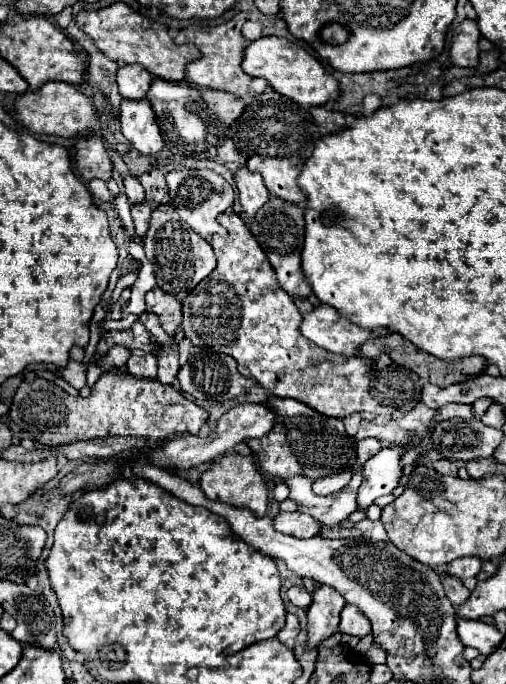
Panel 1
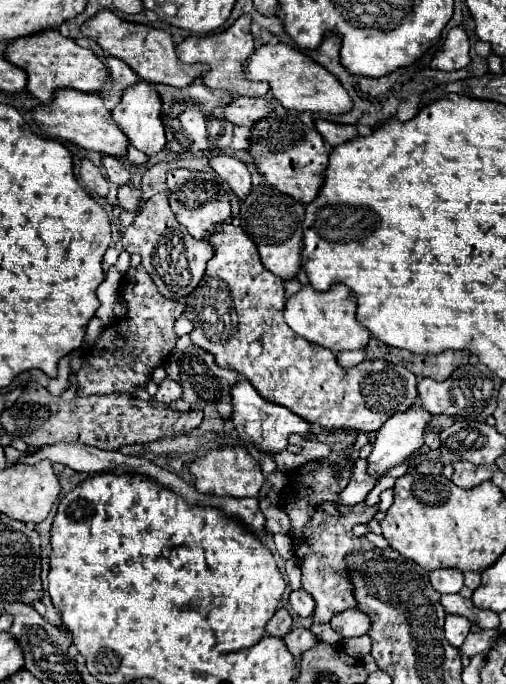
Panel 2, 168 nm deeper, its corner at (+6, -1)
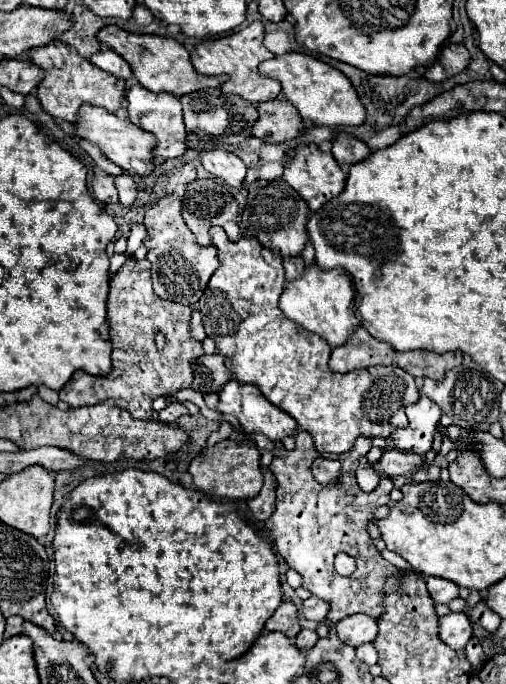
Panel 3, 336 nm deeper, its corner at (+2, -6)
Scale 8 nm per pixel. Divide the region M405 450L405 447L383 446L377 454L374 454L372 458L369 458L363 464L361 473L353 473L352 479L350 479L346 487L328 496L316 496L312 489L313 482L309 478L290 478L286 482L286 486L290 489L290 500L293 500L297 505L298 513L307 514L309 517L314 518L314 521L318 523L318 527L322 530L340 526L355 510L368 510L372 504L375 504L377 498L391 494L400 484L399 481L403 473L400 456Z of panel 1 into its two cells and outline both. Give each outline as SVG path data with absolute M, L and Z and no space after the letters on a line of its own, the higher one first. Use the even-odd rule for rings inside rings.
M383 446L363 464L362 480L357 493L357 509L368 510L377 498L391 494L400 484L403 473L400 456L405 450L405 447Z
M353 473L346 487L328 496L316 496L313 482L306 477L293 477L286 482L290 489L290 500L297 505L297 512L314 518L318 527L334 528L357 510L357 493L362 480L361 473Z

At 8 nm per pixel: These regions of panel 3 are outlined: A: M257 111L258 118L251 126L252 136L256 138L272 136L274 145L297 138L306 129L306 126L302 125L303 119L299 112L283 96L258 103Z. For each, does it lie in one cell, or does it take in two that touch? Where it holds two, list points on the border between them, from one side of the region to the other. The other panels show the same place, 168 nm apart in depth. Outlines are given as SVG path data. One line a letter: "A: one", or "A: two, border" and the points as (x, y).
A: one

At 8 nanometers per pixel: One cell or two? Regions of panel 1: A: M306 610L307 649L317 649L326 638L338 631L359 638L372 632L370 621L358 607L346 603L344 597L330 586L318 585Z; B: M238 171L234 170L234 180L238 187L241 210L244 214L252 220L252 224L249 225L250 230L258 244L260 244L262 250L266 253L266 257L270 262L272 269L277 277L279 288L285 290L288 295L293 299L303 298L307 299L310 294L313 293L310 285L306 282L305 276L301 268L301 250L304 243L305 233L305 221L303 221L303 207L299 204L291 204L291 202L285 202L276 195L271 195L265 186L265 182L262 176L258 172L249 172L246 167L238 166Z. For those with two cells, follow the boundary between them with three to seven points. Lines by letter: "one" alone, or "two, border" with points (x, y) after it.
A: two, border (346, 603), (339, 613), (339, 630)
B: two, border (270, 194), (254, 215), (253, 220)

